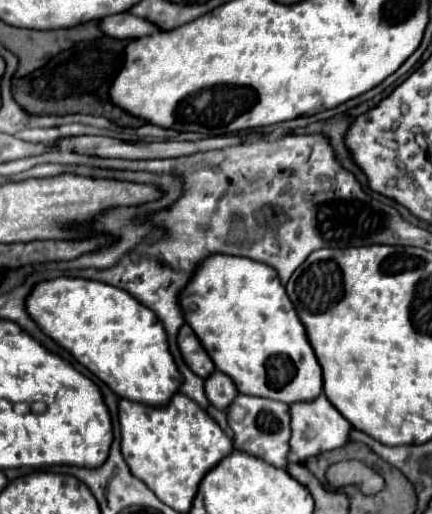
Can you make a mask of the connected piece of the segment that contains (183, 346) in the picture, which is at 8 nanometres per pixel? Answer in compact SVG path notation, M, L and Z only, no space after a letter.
M182 325L182 329L178 331L178 349L180 349L186 365L188 365L194 373L198 373L198 377L206 379L206 377L214 371L214 365L212 365L212 363L210 363L208 367L204 367L204 361L202 361L202 359L204 359L206 351L204 351L204 347L200 345L198 337L194 337L194 331L192 331L188 325Z

